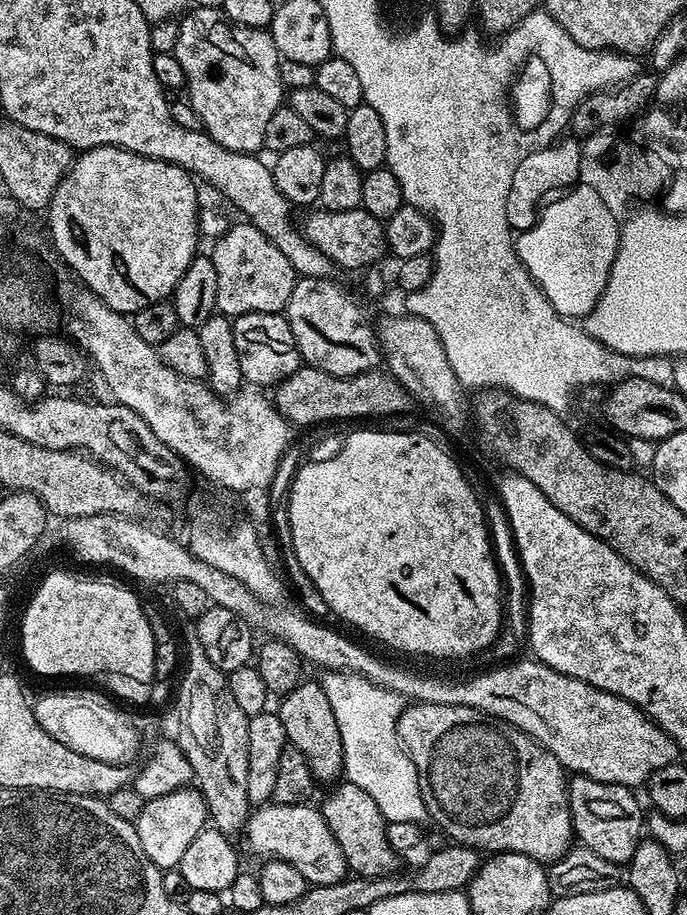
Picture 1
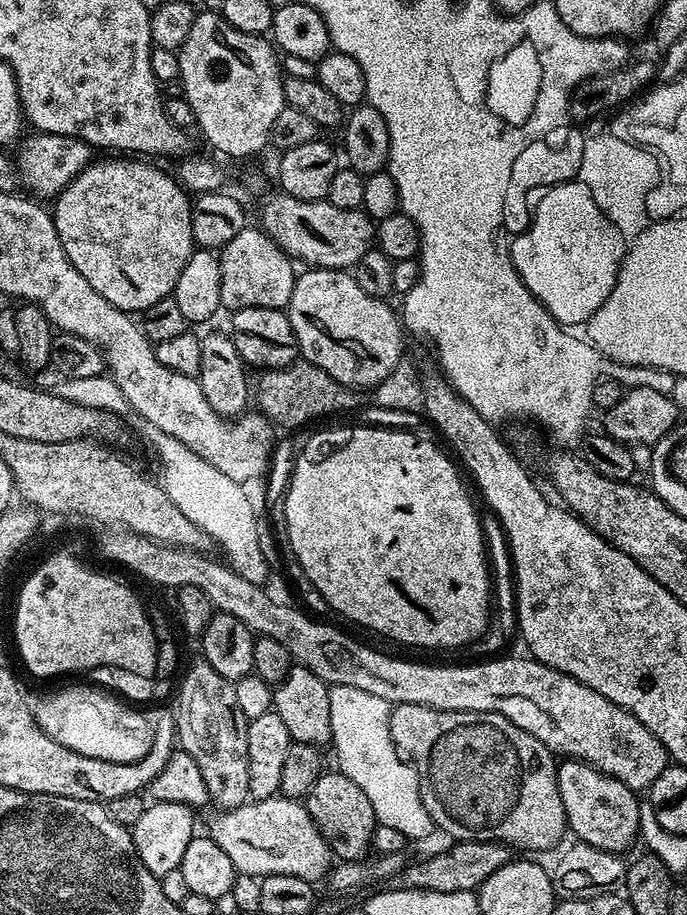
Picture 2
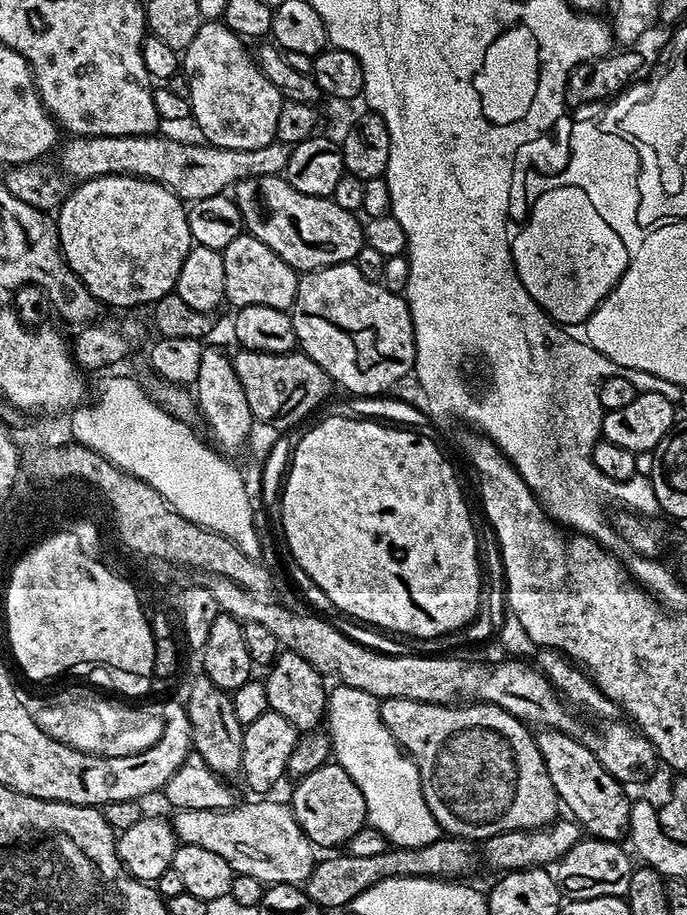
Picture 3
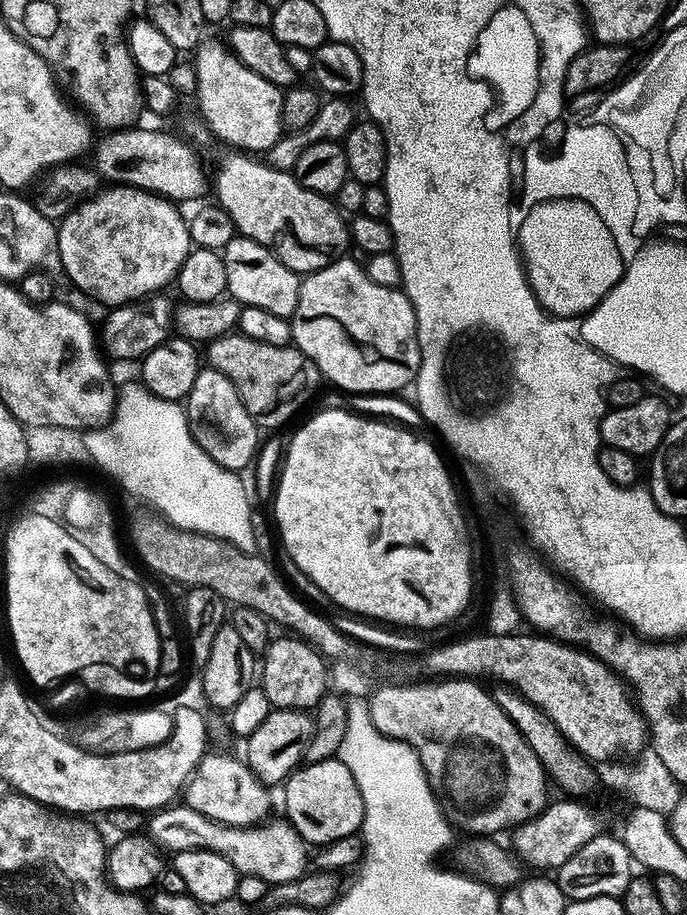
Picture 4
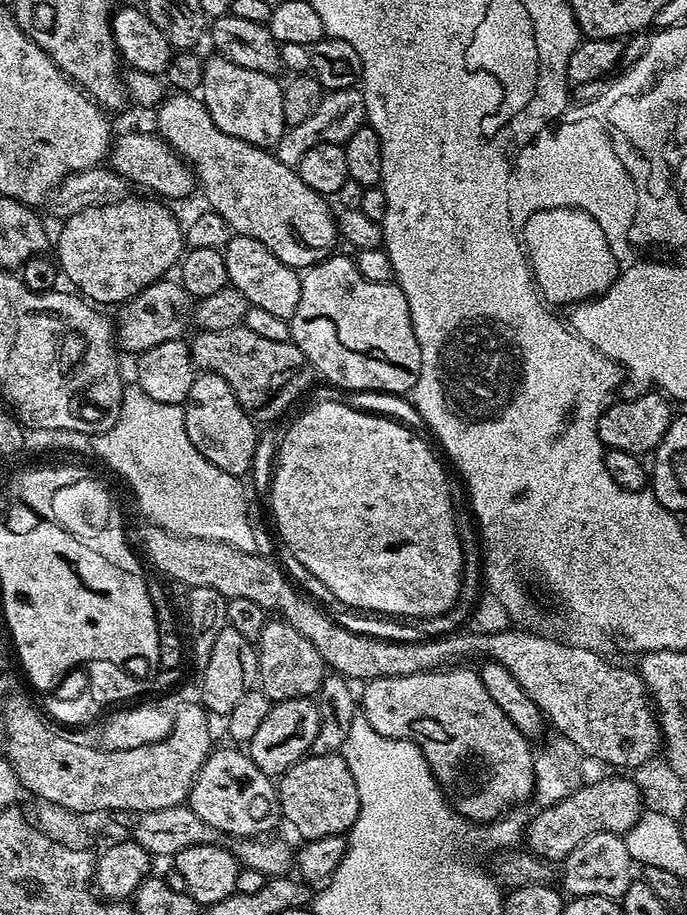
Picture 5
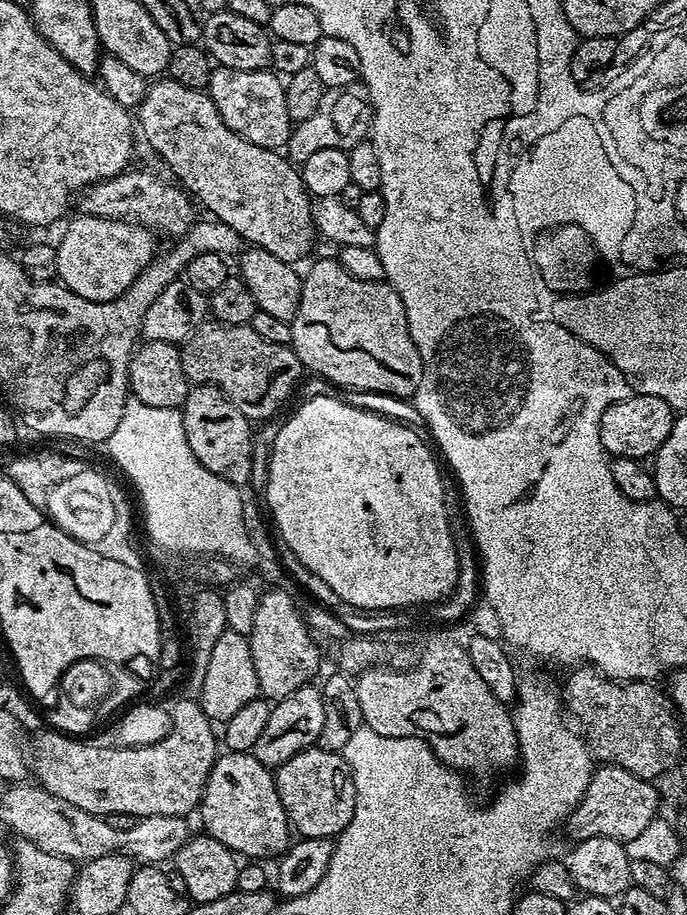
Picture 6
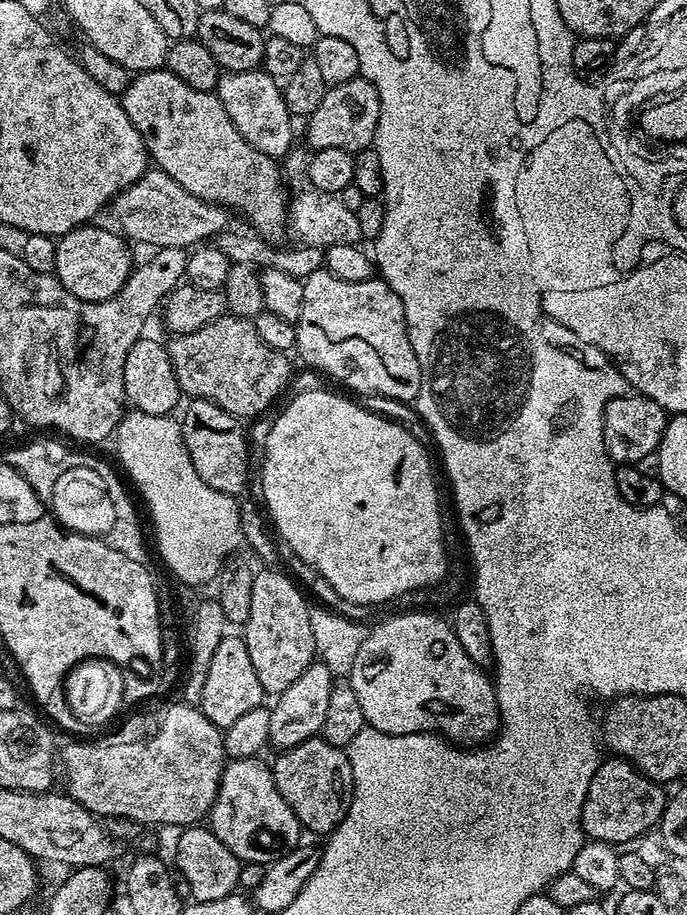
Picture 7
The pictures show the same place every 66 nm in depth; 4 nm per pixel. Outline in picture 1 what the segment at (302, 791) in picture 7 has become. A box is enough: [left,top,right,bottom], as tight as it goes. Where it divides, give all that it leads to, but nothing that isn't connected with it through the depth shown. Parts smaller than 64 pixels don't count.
[318,782,398,876]

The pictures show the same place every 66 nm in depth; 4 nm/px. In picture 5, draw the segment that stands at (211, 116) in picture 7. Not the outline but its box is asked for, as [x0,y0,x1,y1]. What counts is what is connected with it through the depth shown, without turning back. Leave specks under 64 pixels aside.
[154,95,337,270]

